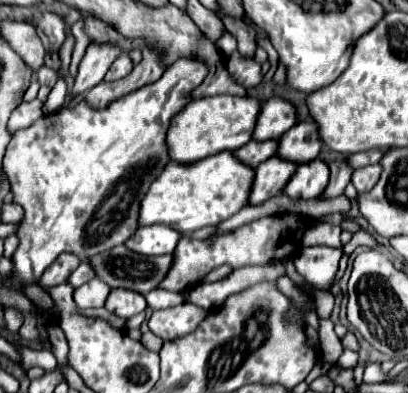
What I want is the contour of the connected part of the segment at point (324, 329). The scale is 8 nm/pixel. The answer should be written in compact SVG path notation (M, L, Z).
M321 320L319 326L319 338L321 338L321 358L329 364L335 364L341 356L341 340L333 332L333 322L331 320Z

